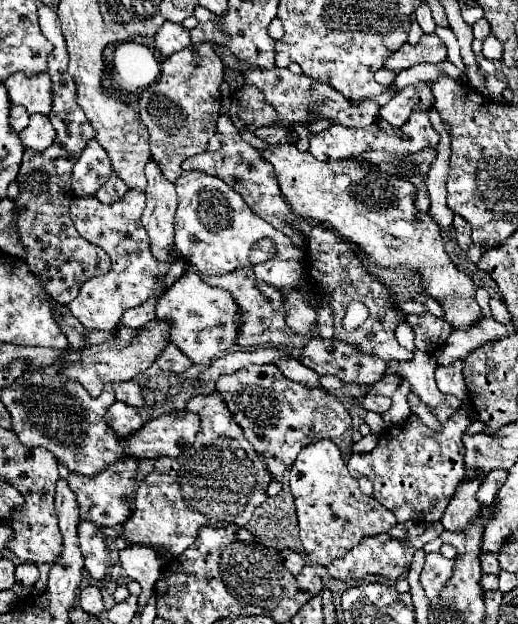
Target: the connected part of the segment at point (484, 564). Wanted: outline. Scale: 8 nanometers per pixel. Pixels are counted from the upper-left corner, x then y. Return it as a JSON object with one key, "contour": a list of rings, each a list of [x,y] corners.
{"contour":[[[485,553],[481,555],[481,573],[493,573],[497,575],[501,569],[499,569],[499,563],[497,563],[497,555],[495,553]]]}

